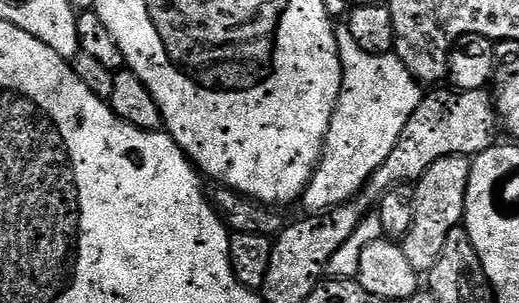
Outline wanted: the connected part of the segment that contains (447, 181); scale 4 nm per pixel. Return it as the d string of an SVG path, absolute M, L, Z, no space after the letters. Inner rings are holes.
M447 156L438 158L420 180L415 181L416 197L414 198L414 226L410 226L410 234L406 234L402 247L410 266L421 274L426 274L438 262L442 250L446 246L446 238L450 230L461 227L466 206L466 190L470 186L470 170L473 157Z

